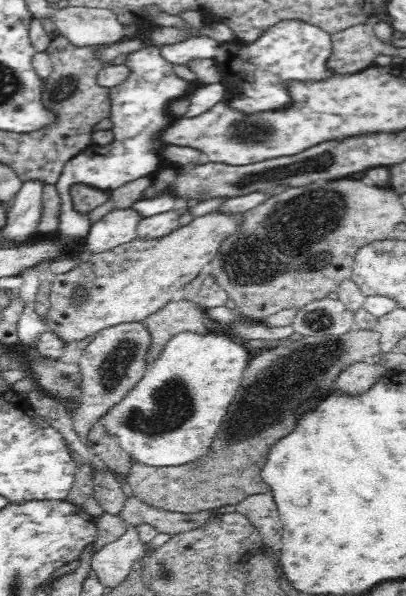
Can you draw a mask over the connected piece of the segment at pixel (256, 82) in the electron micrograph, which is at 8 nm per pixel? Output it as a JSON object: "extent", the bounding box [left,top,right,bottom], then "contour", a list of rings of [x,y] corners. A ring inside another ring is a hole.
{"extent":[161,19,340,116],"contour":[[[284,19],[268,25],[254,41],[243,41],[234,38],[222,42],[208,37],[208,35],[192,36],[188,41],[177,43],[173,47],[161,48],[164,59],[171,63],[184,64],[192,57],[199,57],[206,61],[213,61],[220,72],[220,83],[226,87],[224,104],[242,116],[254,116],[268,112],[279,112],[292,105],[291,87],[304,82],[323,82],[331,80],[340,73],[334,72],[327,66],[332,53],[331,34],[320,26],[294,19]]]}

